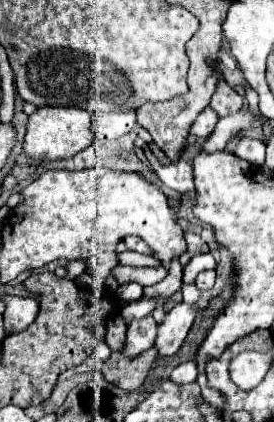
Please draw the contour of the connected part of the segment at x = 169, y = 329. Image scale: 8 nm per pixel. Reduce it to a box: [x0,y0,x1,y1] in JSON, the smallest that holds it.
[154,303,198,359]

